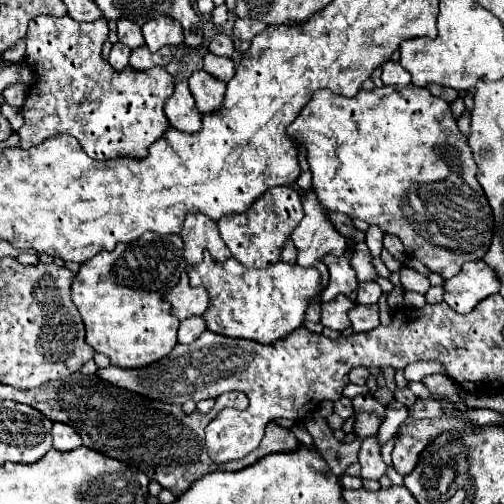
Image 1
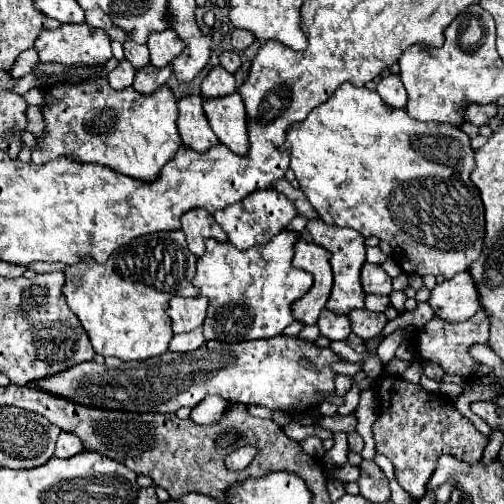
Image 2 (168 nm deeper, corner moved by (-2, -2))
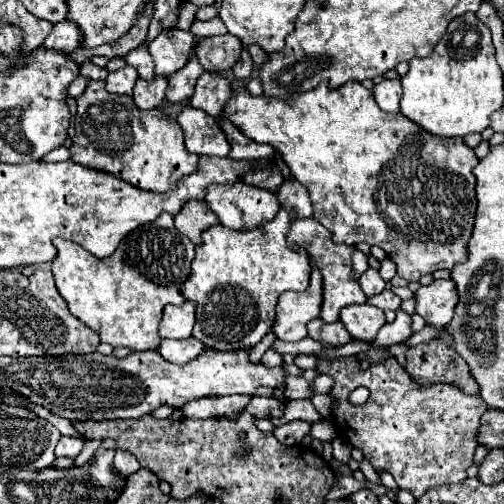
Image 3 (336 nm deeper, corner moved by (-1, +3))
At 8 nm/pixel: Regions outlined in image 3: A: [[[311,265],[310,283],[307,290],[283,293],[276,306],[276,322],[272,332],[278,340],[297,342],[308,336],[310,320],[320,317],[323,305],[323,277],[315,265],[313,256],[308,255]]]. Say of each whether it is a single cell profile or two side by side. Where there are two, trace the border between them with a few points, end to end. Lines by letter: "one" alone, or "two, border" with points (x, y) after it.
A: one

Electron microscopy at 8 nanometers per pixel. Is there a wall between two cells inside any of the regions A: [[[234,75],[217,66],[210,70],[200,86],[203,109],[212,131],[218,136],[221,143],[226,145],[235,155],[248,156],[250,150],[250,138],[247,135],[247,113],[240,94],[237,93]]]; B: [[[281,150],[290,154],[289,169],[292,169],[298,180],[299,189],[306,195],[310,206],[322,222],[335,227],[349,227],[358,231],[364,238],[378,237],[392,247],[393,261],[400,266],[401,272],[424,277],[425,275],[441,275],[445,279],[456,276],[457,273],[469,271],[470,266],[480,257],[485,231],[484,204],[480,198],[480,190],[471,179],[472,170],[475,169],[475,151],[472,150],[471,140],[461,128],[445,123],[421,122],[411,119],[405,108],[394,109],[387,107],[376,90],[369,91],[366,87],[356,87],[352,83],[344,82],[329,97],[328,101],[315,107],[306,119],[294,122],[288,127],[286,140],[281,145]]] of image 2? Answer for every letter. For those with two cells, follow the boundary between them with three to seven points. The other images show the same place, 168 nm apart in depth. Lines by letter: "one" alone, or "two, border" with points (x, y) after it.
A: two, border (236, 92), (234, 91), (218, 98), (203, 100)
B: one

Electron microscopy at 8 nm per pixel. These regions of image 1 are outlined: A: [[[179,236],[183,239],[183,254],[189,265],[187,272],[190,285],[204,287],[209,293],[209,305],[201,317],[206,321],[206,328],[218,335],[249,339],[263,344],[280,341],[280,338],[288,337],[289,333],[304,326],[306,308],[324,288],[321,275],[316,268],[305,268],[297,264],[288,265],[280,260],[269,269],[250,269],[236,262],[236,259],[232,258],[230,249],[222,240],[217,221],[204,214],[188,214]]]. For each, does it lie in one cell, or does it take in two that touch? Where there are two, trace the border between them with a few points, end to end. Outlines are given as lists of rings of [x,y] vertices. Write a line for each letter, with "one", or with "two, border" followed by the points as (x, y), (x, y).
A: two, border (231, 257), (220, 263), (206, 251), (199, 263), (189, 266)

